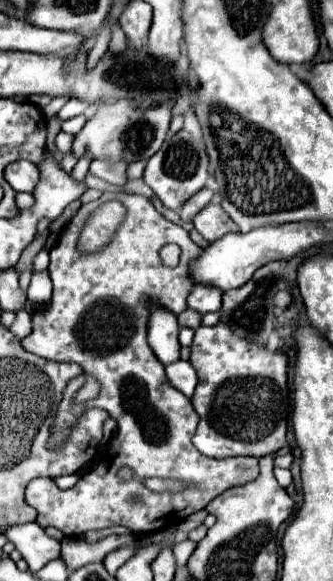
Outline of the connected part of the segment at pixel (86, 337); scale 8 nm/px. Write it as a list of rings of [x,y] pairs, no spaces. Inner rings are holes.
[[[103,193],[101,199],[81,205],[77,215],[59,235],[59,243],[51,249],[49,263],[53,297],[49,305],[33,313],[33,333],[21,343],[29,353],[43,359],[81,365],[87,377],[99,381],[101,391],[93,401],[75,405],[73,399],[85,385],[85,375],[75,377],[67,385],[49,447],[57,447],[67,437],[67,429],[77,415],[91,405],[109,411],[117,421],[119,431],[117,437],[111,439],[107,451],[109,459],[97,463],[95,469],[85,473],[71,489],[61,491],[53,479],[47,477],[33,479],[27,485],[25,499],[37,509],[37,523],[41,527],[55,527],[67,537],[81,537],[85,531],[111,525],[123,525],[133,533],[153,533],[185,521],[229,487],[257,479],[259,463],[255,457],[211,459],[193,447],[191,439],[199,417],[191,407],[191,401],[167,383],[165,369],[147,343],[147,321],[153,305],[161,305],[175,315],[187,309],[187,297],[195,287],[189,277],[189,265],[201,253],[203,249],[189,239],[189,233],[183,227],[167,221],[149,199],[139,195],[133,197],[129,193]],[[109,199],[121,201],[127,209],[127,217],[117,229],[111,245],[93,257],[81,257],[75,251],[75,241],[83,223],[95,207]],[[167,243],[177,243],[181,247],[177,267],[163,265],[159,257],[161,247]],[[121,467],[131,467],[133,479],[121,481],[117,477]],[[149,477],[181,479],[193,483],[193,487],[183,493],[153,493],[143,485]]]

